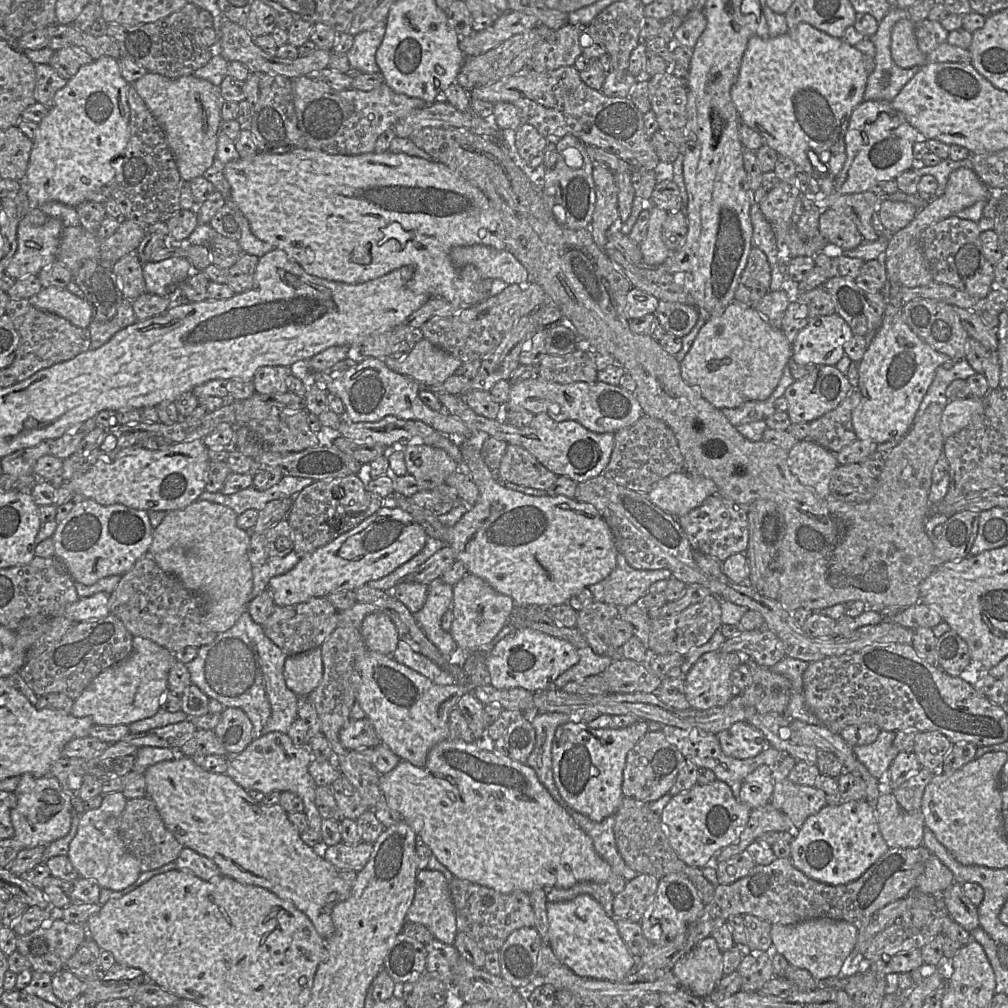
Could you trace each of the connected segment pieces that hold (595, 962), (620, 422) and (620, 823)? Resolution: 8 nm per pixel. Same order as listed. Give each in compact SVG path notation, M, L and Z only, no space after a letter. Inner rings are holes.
M581 894L564 902L547 902L549 946L558 960L576 975L596 980L622 982L636 964L622 940L615 918L609 917L593 897Z
M538 376L511 383L509 399L505 404L501 405L504 405L505 410L525 409L533 414L545 413L557 422L574 420L595 433L615 433L635 423L643 414L634 394L621 388L619 385L611 385L600 381L560 384L546 381Z
M623 796L615 813L614 834L618 852L631 869L658 880L672 873L682 873L694 884L704 905L714 897L717 887L705 878L700 868L688 866L677 856L669 843L661 817L650 809L648 802Z

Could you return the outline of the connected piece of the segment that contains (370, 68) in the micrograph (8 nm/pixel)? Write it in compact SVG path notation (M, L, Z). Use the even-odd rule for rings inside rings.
M379 24L354 36L353 45L346 54L353 69L364 74L380 71L376 62L376 53L383 41L385 31L386 25Z

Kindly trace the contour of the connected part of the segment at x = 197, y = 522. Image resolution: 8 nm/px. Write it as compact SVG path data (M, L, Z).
M206 500L194 501L182 509L167 513L162 522L153 529L153 542L148 551L163 571L176 577L185 588L201 598L205 625L217 634L230 629L247 610L251 601L253 566L248 559L251 533L237 526L237 517L227 506Z

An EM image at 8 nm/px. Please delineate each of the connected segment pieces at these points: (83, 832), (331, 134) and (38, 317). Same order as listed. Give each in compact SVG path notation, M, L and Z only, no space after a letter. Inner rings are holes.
M121 791L109 793L103 796L98 808L85 811L67 853L80 877L95 881L101 888L114 891L132 885L141 874L139 861L127 851L119 836L120 818L127 801Z
M298 76L291 80L298 127L305 137L307 148L330 154L357 155L373 152L377 138L384 131L393 128L398 120L414 109L420 109L427 105L420 98L395 92L386 83L371 91L361 91L353 88L335 90L325 82L308 76Z
M10 299L5 314L19 334L16 355L9 366L17 382L26 380L40 370L71 360L90 349L88 328L74 326L61 316L38 309L29 302L29 299Z

